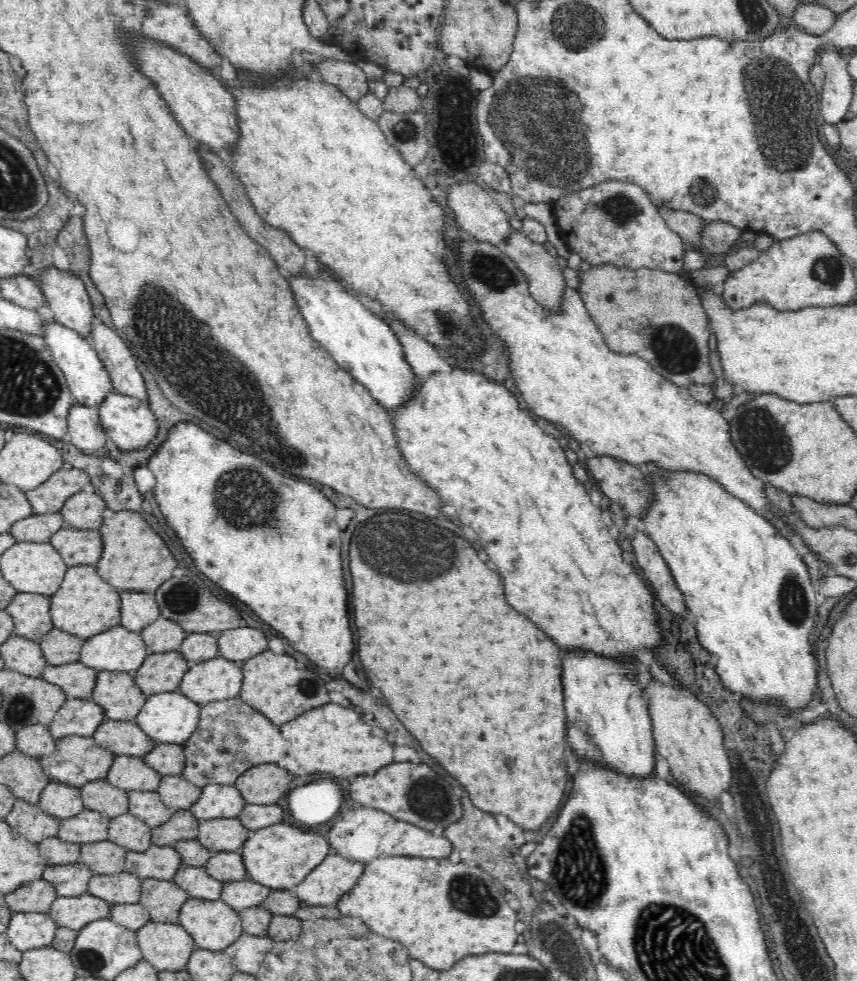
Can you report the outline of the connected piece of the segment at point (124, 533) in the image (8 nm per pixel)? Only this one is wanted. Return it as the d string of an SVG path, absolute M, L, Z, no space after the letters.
M131 510L115 511L112 518L106 518L100 524L102 554L95 564L95 572L114 589L153 593L162 586L162 582L170 580L174 570L178 572L178 564L168 545L152 530L150 524L142 518L141 512Z

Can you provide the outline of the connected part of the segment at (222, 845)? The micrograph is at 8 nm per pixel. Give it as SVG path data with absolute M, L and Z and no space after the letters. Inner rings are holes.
M214 818L198 822L197 839L211 852L236 852L241 850L250 834L242 821L236 818Z

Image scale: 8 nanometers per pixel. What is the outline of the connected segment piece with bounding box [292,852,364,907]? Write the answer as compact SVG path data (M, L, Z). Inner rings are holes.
M331 852L292 890L302 904L324 907L336 903L358 882L362 866L360 861Z

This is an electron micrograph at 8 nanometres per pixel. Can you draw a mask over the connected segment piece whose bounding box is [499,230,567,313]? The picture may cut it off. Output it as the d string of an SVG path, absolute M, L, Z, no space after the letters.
M511 230L508 240L499 249L506 254L506 257L514 261L515 268L522 272L523 278L527 282L527 292L530 293L530 296L535 301L538 301L538 304L542 305L542 308L546 309L547 312L562 312L562 300L564 300L564 292L567 286L562 276L563 270L556 262L557 258L550 256L542 243L530 240L522 230Z

